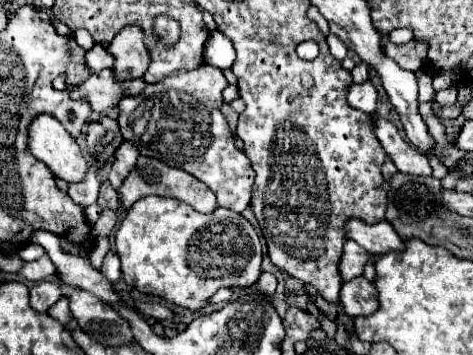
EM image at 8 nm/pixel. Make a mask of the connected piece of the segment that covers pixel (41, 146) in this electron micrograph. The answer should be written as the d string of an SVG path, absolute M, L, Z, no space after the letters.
M39 115L31 123L29 151L63 181L79 183L85 179L87 161L79 145L51 115Z

